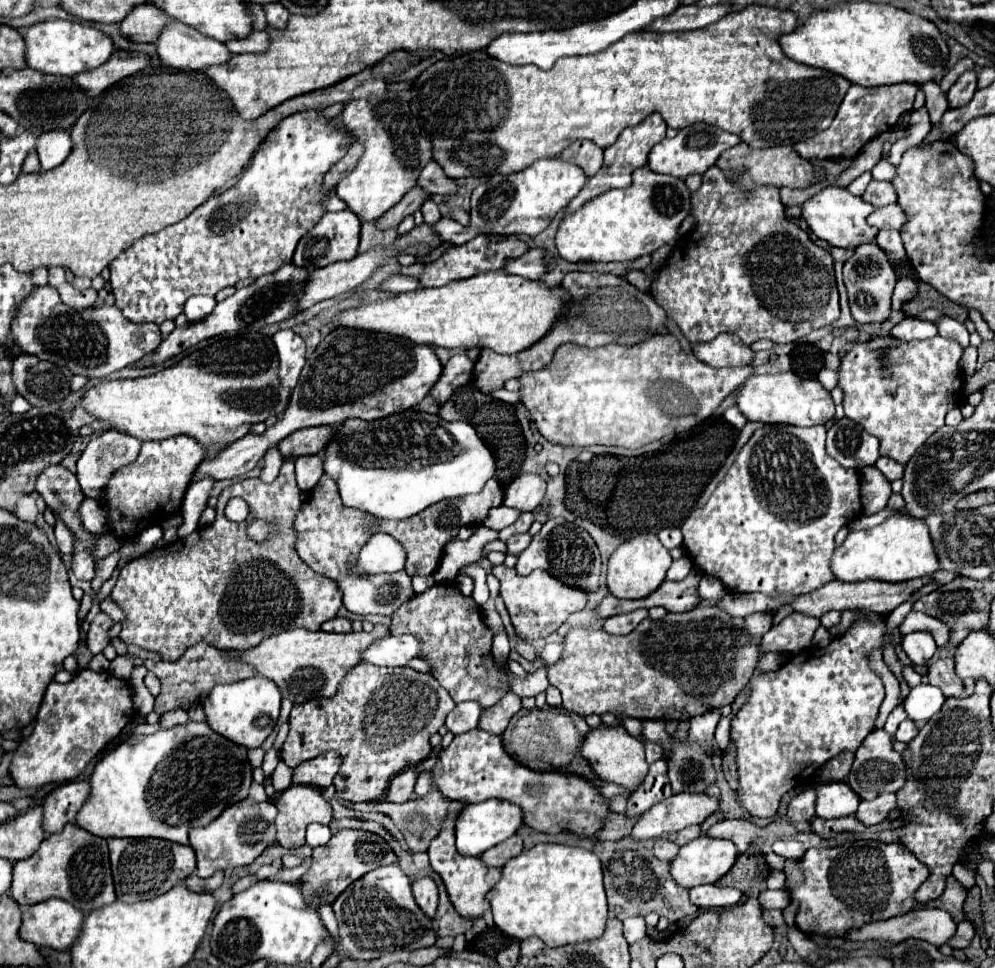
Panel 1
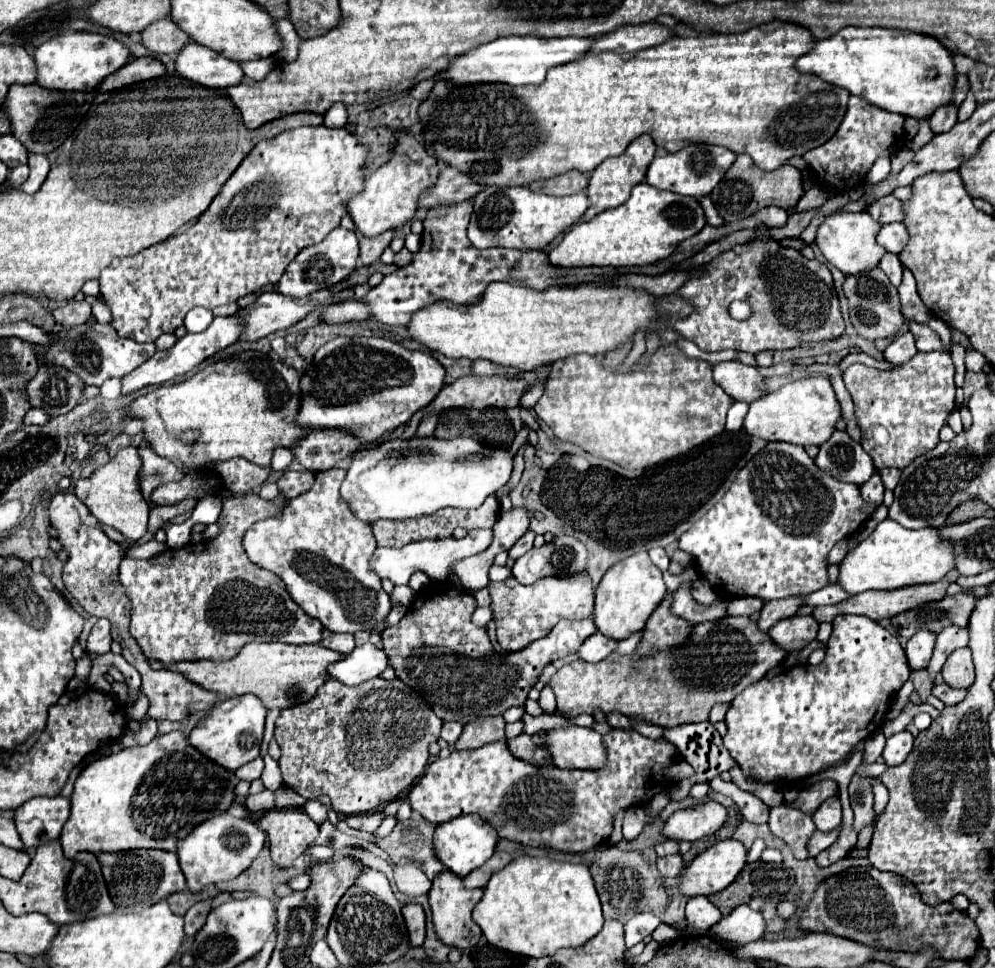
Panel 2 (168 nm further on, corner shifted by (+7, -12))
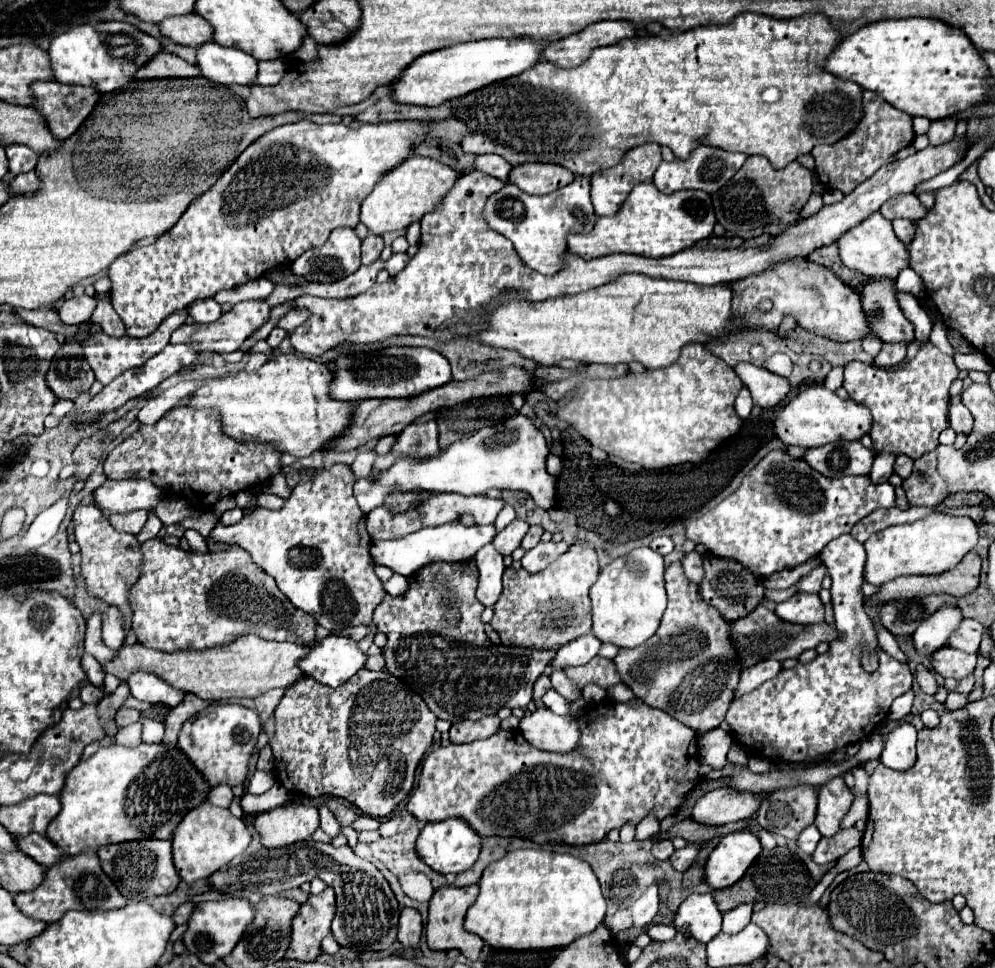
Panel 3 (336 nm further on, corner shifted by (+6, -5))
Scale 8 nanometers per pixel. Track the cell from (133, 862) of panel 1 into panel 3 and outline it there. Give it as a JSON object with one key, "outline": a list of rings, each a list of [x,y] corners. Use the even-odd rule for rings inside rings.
{"outline":[[[133,840],[97,850],[103,872],[115,882],[119,892],[129,900],[149,900],[161,894],[171,894],[179,884],[179,874],[171,858],[171,842],[167,840]]]}

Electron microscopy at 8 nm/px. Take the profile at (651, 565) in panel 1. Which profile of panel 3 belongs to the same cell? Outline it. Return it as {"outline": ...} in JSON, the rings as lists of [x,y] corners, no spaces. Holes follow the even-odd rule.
{"outline":[[[647,546],[635,548],[627,556],[607,564],[599,580],[591,586],[591,632],[601,642],[611,642],[619,648],[635,648],[649,640],[657,632],[667,606],[663,570],[663,556]]]}

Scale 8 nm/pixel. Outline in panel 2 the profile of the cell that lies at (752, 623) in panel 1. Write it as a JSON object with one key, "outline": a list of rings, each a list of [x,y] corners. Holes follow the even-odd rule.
{"outline":[[[796,597],[796,599],[776,599],[770,601],[762,607],[760,617],[758,617],[758,629],[762,633],[768,633],[770,627],[774,627],[780,619],[788,619],[792,615],[796,615],[796,611],[800,609],[800,605],[804,603],[804,597]]]}

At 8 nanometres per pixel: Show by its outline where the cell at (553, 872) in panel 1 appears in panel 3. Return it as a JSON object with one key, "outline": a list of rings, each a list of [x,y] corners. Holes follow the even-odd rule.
{"outline":[[[527,848],[527,850],[511,850],[507,852],[501,860],[497,862],[491,862],[485,870],[483,870],[483,876],[479,880],[479,896],[477,896],[477,902],[467,910],[465,914],[465,930],[471,932],[471,934],[477,934],[479,938],[483,938],[491,948],[497,948],[497,950],[551,950],[551,948],[561,948],[561,946],[567,946],[571,944],[577,936],[585,936],[585,934],[591,934],[605,918],[605,898],[601,894],[601,887],[597,882],[597,876],[593,874],[591,866],[585,862],[585,860],[579,860],[571,854],[555,854],[555,852],[545,852],[545,850],[535,850],[535,848]]]}

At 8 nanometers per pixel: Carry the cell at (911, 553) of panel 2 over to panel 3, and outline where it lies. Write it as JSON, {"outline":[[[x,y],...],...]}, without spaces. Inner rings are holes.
{"outline":[[[929,514],[913,524],[889,526],[873,534],[865,542],[867,564],[865,580],[883,586],[885,582],[907,574],[941,574],[955,568],[967,552],[979,542],[979,528],[971,518],[955,518],[947,514]]]}

